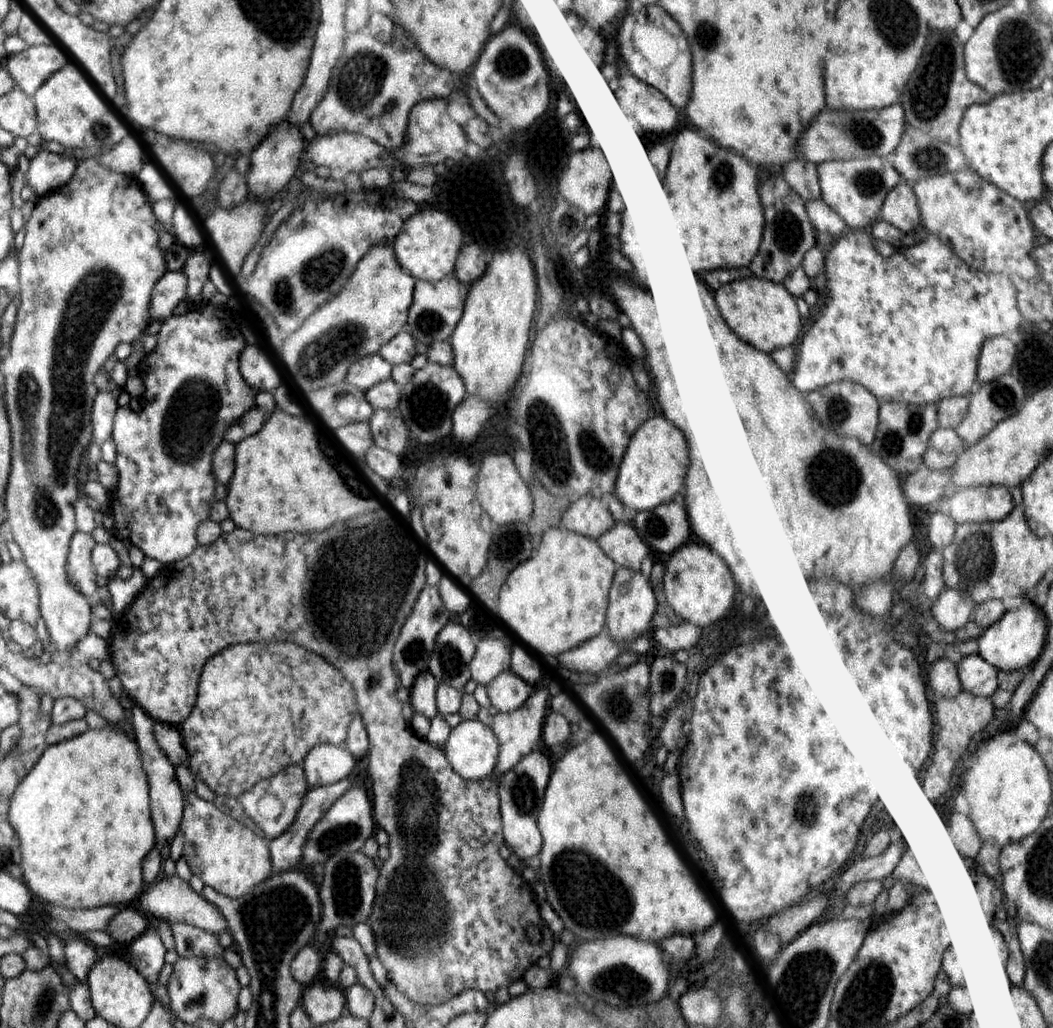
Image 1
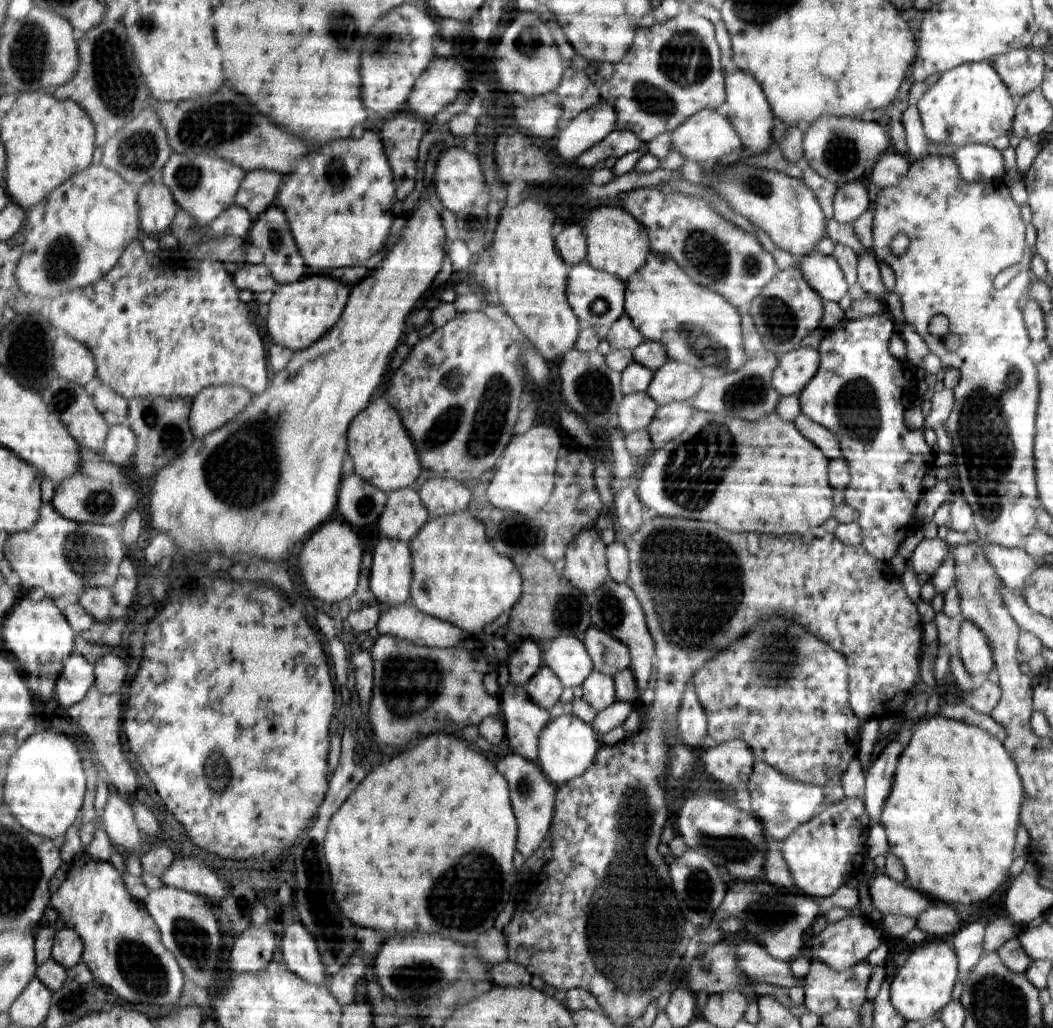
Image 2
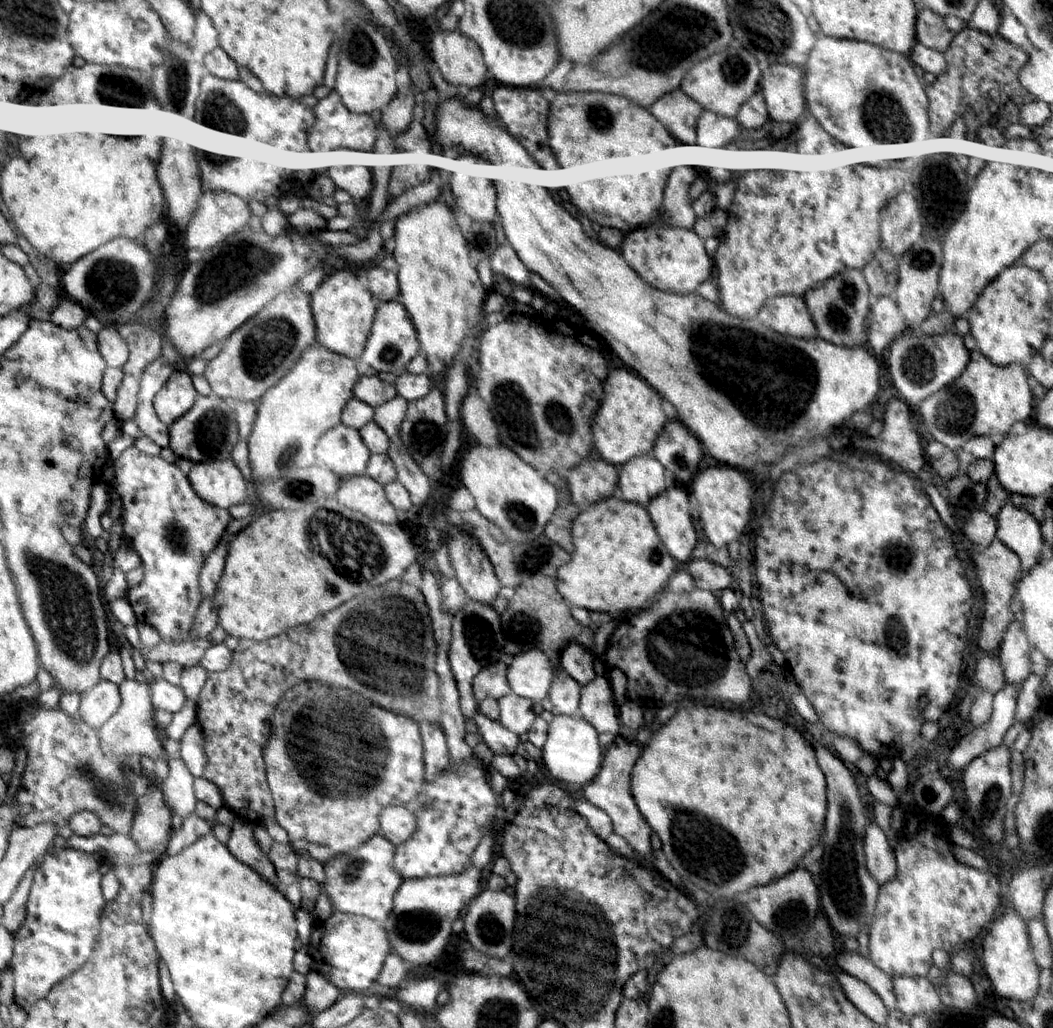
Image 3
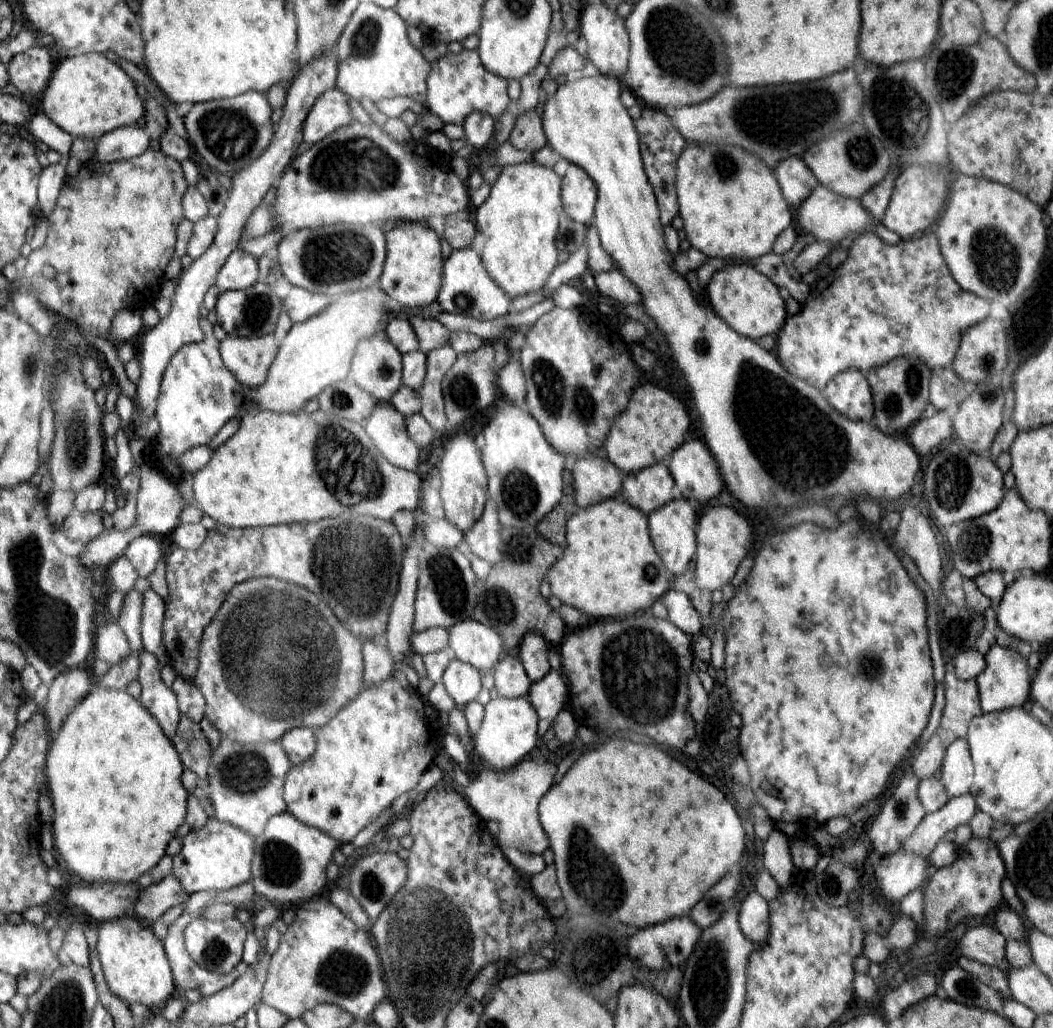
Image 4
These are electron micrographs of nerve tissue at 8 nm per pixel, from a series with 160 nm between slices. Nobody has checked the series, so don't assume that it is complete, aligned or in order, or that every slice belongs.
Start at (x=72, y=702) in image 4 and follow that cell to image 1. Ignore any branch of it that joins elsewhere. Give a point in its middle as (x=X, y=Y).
(x=90, y=258)

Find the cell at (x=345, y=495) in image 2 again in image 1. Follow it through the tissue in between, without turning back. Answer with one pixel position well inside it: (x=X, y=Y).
(x=667, y=528)

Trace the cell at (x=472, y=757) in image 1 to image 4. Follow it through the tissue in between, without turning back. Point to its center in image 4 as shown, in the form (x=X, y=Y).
(x=509, y=729)

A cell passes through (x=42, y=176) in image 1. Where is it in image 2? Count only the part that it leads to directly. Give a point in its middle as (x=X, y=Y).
(x=982, y=163)

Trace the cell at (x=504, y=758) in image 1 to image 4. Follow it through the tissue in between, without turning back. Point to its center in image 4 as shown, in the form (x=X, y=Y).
(x=548, y=696)

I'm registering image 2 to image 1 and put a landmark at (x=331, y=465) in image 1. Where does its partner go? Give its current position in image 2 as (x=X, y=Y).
(x=725, y=472)

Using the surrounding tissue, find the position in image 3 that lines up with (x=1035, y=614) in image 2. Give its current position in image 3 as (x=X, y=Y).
(x=76, y=790)

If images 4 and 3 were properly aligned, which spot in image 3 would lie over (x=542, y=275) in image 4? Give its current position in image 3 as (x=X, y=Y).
(x=463, y=295)

